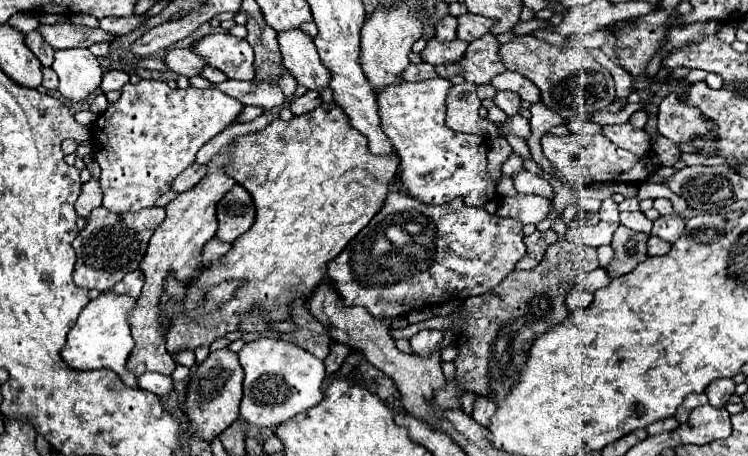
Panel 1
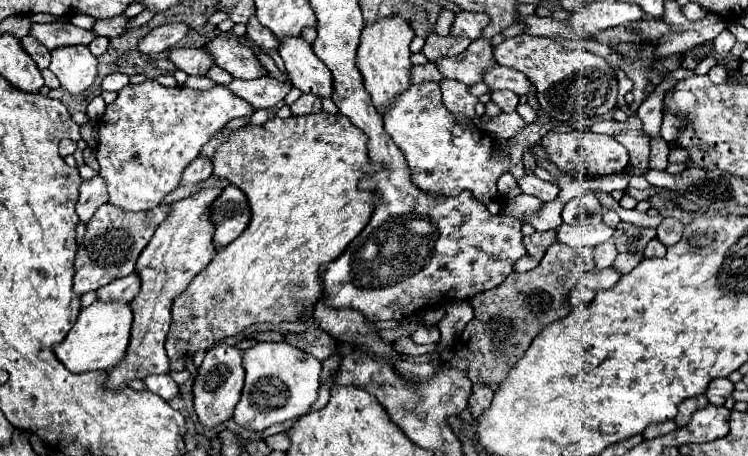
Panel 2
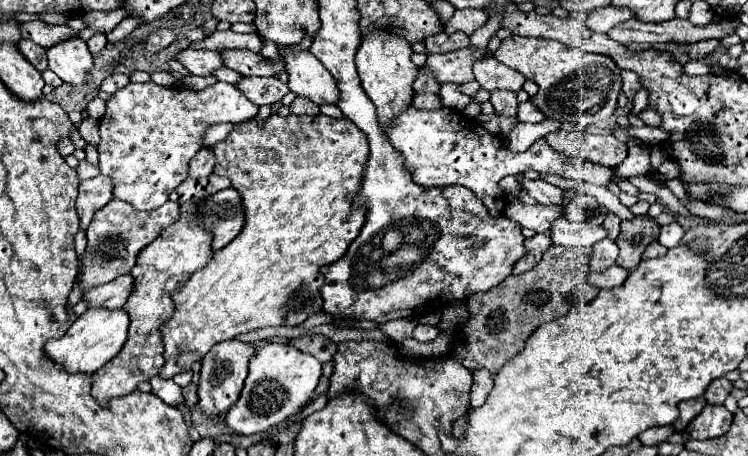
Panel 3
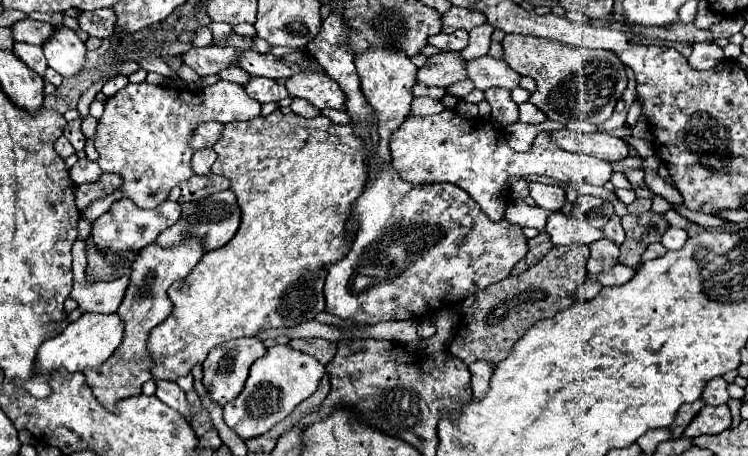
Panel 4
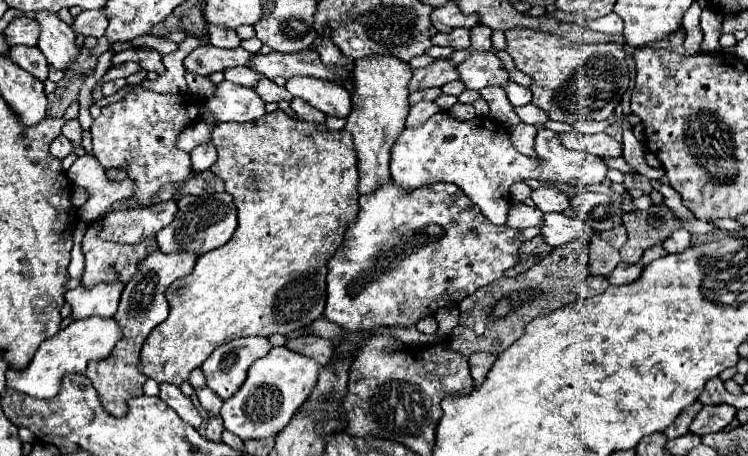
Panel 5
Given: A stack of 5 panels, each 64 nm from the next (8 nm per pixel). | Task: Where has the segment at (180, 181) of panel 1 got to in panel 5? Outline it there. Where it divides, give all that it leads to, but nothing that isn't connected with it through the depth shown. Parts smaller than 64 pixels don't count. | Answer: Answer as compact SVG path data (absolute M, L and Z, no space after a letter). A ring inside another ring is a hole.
M212 142L194 148L194 150L190 152L190 156L192 156L192 168L194 168L196 172L206 172L206 170L216 162L216 158L218 158L216 148L214 148Z

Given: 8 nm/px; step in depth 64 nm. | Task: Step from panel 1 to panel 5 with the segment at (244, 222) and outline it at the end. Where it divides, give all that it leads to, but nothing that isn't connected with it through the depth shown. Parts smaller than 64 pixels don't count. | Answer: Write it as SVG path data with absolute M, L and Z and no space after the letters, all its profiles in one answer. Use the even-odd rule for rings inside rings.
M228 192L222 194L212 194L212 196L184 196L178 200L178 214L176 220L172 220L170 226L162 228L156 234L158 248L166 254L170 252L180 252L180 250L190 250L194 254L206 254L214 248L224 246L234 230L238 226L236 218L236 206L232 202L232 196Z

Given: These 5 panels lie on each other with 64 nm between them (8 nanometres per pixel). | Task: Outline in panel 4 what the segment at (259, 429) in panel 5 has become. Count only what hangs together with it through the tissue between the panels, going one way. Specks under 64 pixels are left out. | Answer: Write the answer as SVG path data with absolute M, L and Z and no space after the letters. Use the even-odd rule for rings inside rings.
M270 346L266 354L250 366L250 376L244 390L228 406L224 406L224 422L242 438L256 438L266 434L274 424L284 420L302 400L316 392L326 368L312 356L290 346Z

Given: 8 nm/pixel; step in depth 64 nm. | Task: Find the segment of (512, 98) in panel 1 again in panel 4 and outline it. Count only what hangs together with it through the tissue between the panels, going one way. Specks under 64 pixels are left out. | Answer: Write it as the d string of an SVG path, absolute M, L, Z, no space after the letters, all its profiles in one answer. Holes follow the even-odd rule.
M490 88L490 90L486 90L486 100L492 106L492 116L500 124L514 124L514 122L518 122L518 104L512 100L510 90Z

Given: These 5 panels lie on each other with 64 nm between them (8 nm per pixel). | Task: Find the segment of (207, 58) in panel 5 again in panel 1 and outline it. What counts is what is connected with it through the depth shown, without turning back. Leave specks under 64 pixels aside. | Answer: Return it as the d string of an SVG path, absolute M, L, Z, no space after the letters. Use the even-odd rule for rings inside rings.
M178 48L168 50L168 56L164 58L164 64L166 64L168 70L172 70L176 74L182 74L186 78L198 76L204 68L204 60L200 56L196 56L192 50L178 50Z

